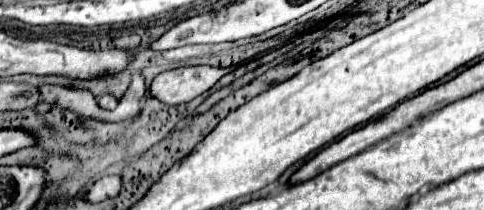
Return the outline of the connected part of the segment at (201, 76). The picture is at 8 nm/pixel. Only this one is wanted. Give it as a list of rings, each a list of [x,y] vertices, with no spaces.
[[[210,65],[174,69],[174,75],[168,71],[152,81],[152,95],[166,105],[182,105],[208,91],[224,73],[222,67]]]

